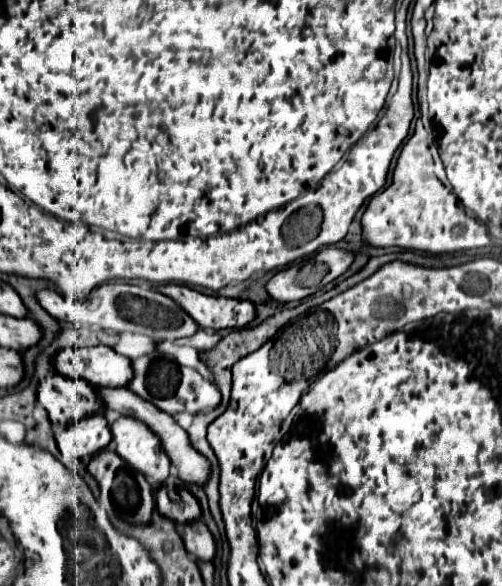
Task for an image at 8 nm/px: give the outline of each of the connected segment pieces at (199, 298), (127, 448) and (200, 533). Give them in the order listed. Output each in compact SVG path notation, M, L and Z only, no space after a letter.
M174 283L162 285L158 291L164 291L168 297L176 299L176 303L180 303L180 307L184 307L184 311L200 323L200 327L242 329L256 317L256 307L252 301L202 295L190 287Z
M120 417L110 427L116 453L138 473L142 473L154 489L162 487L170 475L170 459L160 447L160 439L140 425L136 419Z
M202 519L192 525L184 525L184 545L196 561L212 561L216 555L214 537Z

